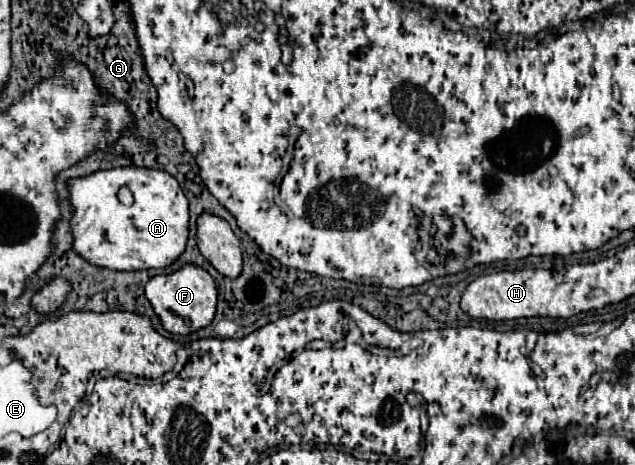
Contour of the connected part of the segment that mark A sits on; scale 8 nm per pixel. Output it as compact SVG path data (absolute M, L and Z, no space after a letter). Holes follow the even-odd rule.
M113 168L113 170L99 170L91 176L77 178L69 182L71 204L75 208L71 228L75 236L73 250L81 254L95 266L111 268L111 270L147 270L147 268L167 268L171 266L183 252L189 240L189 202L179 186L179 182L163 172L151 168ZM121 186L127 186L135 202L133 206L123 206L117 198Z

